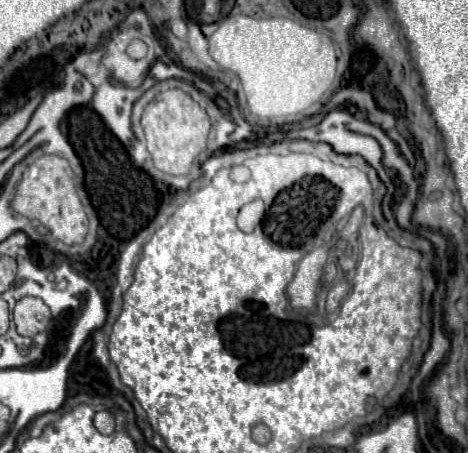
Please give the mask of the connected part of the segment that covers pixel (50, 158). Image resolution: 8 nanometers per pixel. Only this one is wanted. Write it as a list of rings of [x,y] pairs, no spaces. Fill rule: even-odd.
[[[44,155],[36,159],[24,173],[16,197],[12,201],[12,207],[16,213],[28,217],[28,219],[38,219],[44,227],[52,231],[52,237],[66,243],[82,243],[86,233],[88,233],[88,217],[86,211],[80,203],[80,197],[76,193],[74,185],[74,171],[70,169],[70,163],[64,157],[58,155]]]

